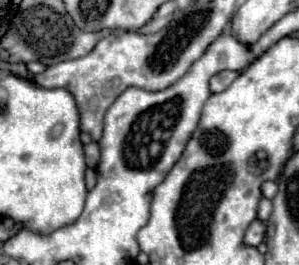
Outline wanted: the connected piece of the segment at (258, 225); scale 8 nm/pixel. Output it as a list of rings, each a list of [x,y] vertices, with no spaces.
[[[259,218],[253,220],[245,232],[245,244],[247,246],[259,246],[265,238],[265,230],[267,230],[267,224],[263,220],[259,220]]]

